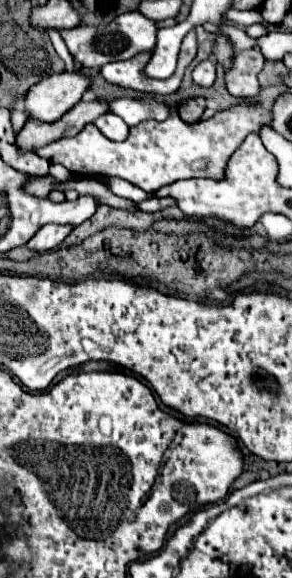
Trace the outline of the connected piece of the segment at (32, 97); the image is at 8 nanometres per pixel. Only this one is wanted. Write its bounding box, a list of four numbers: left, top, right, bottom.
[26,72,92,122]

